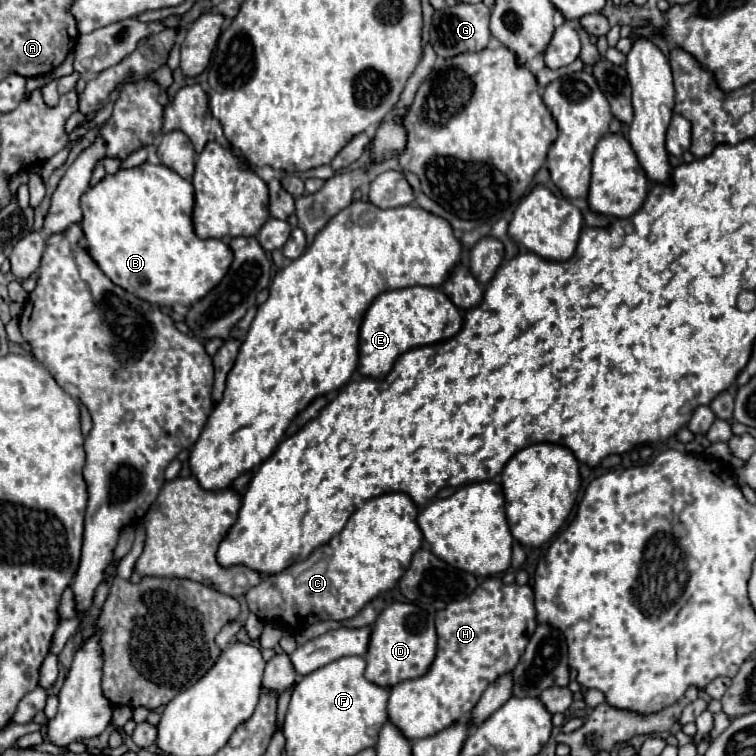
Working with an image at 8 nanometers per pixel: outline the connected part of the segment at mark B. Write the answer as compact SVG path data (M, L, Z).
M146 161L138 167L120 169L114 175L106 175L82 195L82 231L88 241L88 253L92 255L94 263L128 293L162 307L172 307L174 303L190 307L220 283L232 263L232 251L224 241L196 237L192 227L192 207L192 183L162 163L152 165Z

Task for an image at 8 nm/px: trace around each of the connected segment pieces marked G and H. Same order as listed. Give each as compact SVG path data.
M458 3L454 7L434 11L432 27L430 27L430 45L434 47L436 55L444 57L444 59L456 57L456 55L468 53L468 51L482 51L482 49L486 49L486 45L490 41L488 21L490 21L490 9L484 3L476 3L476 5Z
M498 577L484 579L470 597L454 601L452 605L448 603L446 609L436 613L436 659L424 677L402 681L390 689L388 719L392 719L410 741L436 735L436 731L458 723L462 713L466 719L486 687L516 667L534 629L536 611L532 587L516 583L504 585Z

